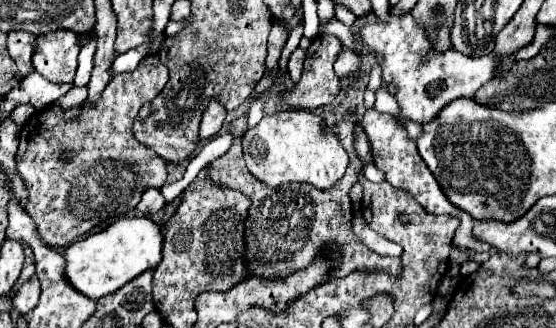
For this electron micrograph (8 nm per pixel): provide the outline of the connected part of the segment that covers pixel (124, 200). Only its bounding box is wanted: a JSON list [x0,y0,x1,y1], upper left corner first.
[17,55,169,247]

